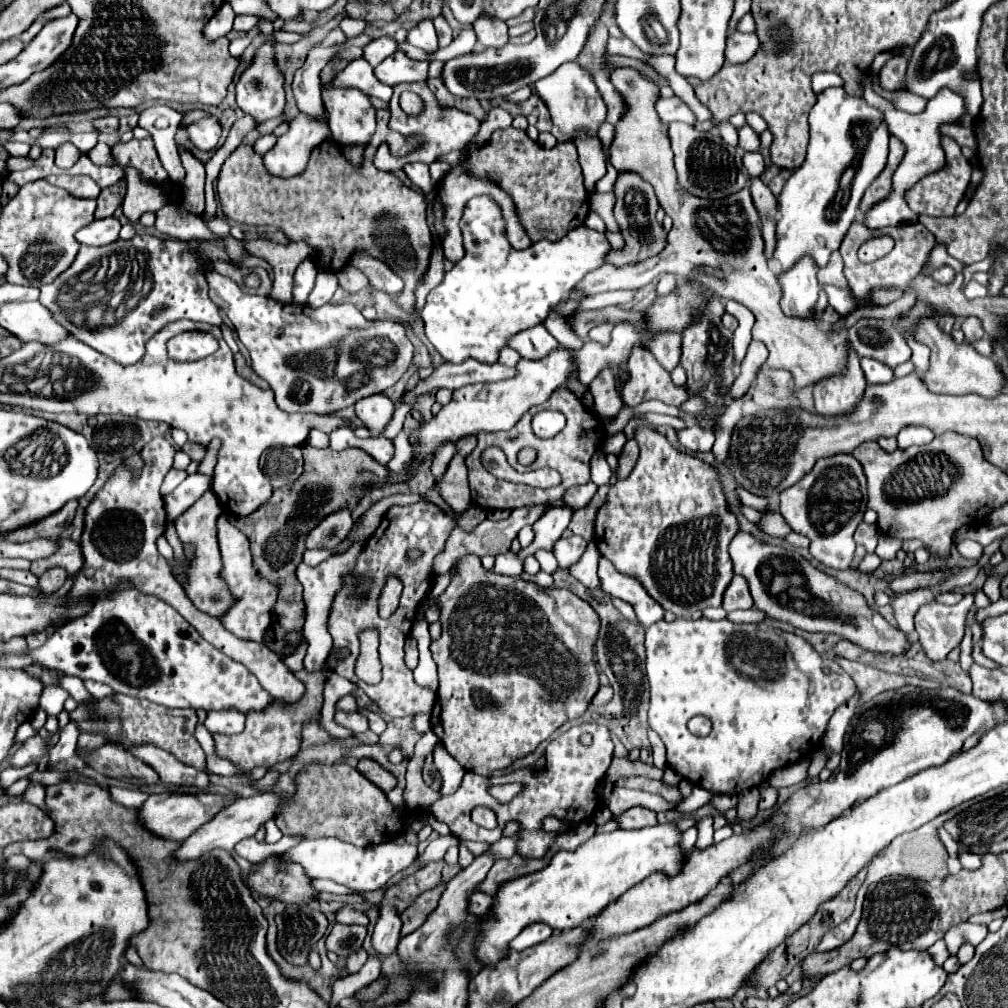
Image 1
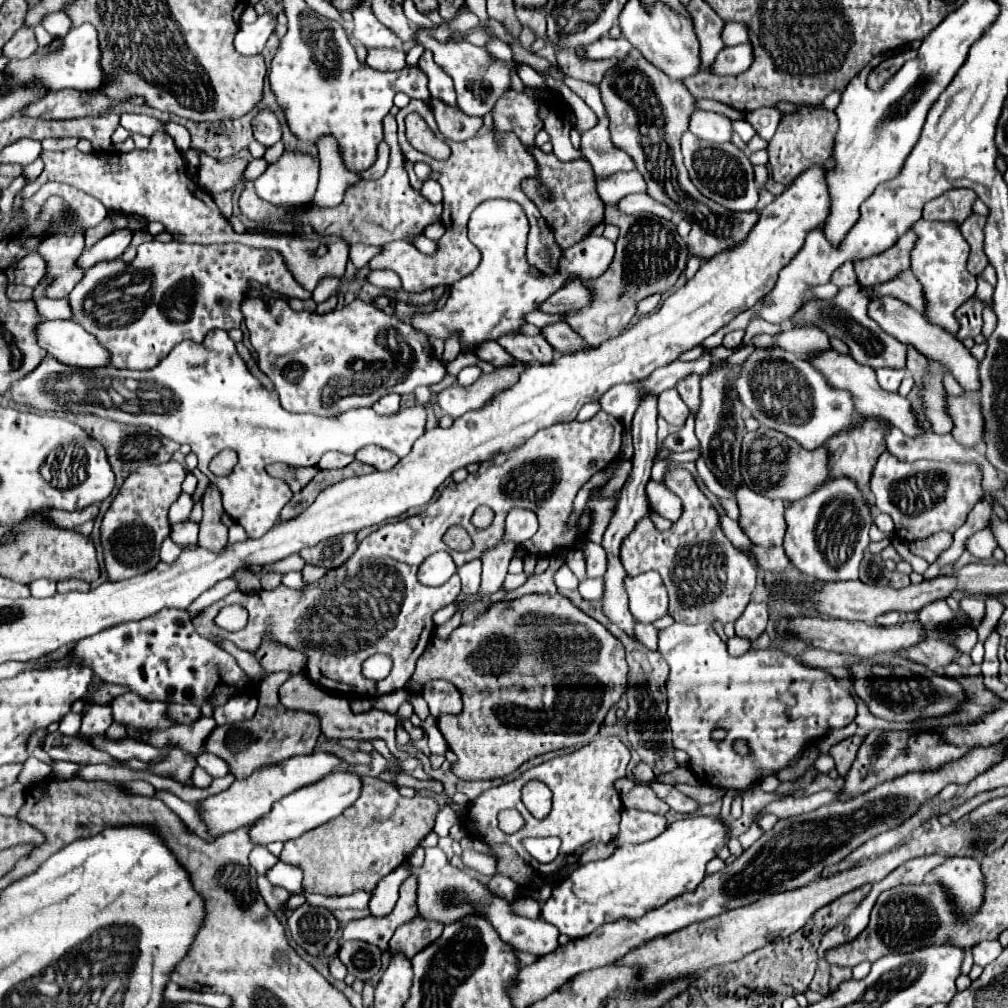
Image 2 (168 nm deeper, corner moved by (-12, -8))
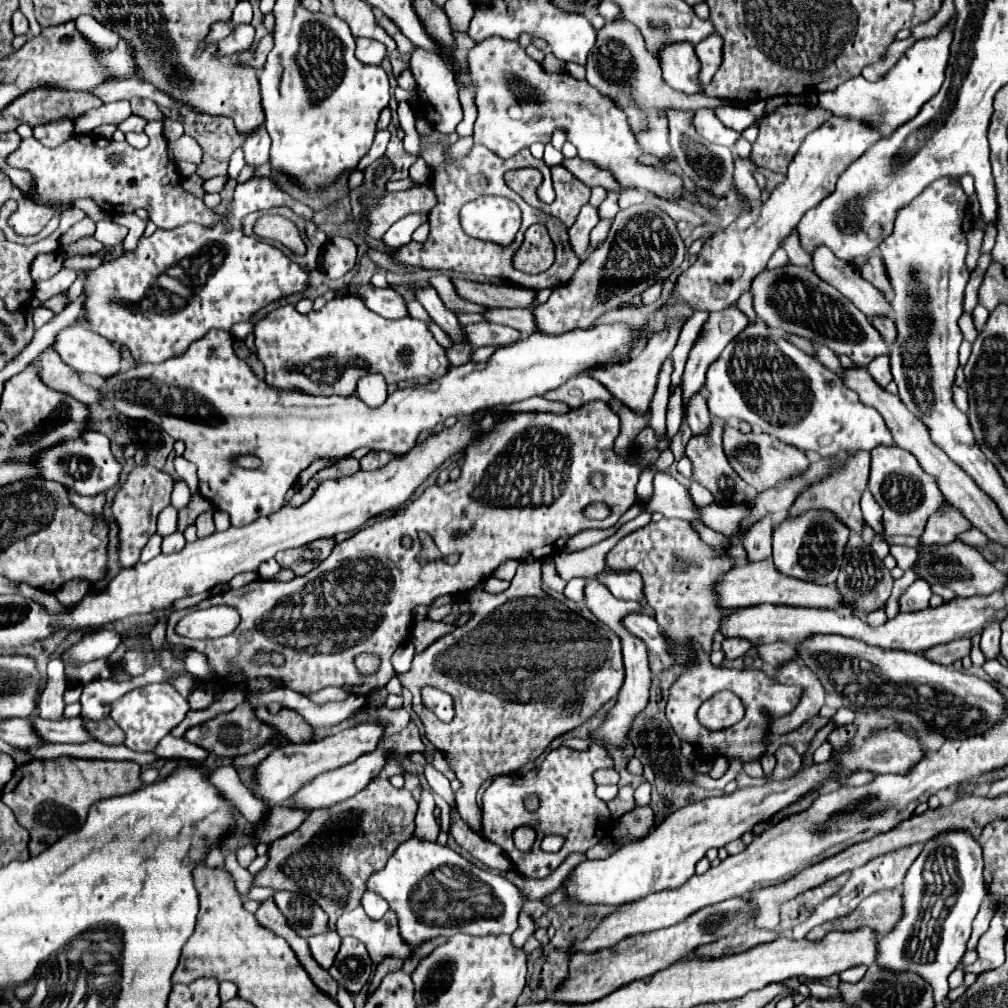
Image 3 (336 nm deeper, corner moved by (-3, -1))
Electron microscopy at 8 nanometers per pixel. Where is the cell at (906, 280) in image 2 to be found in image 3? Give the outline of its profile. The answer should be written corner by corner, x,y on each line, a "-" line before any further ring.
879,252
867,256
867,260
861,266
861,274
879,292
883,292
885,298
891,298
893,296
893,290
891,290
891,284
889,284
889,278
887,278
887,272
885,272
885,266
883,266
883,260
881,260
881,254

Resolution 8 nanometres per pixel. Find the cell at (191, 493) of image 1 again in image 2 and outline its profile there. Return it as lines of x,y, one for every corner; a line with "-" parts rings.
186,519
182,523
174,523
172,525
172,533
170,537
178,543
178,545
190,545
198,541
198,523

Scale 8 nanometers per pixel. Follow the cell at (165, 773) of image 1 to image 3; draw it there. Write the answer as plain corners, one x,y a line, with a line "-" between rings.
35,716
31,724
35,728
35,734
39,734
43,742
87,742
91,740
91,736
81,724
81,718
51,722
51,720
43,720

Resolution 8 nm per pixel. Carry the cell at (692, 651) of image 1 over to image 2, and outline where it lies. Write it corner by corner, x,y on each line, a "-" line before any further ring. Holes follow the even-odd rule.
674,623
672,627
666,627
658,633
658,651
670,665
666,693
674,749
682,749
688,753
690,771
700,779
700,783
710,787
734,791
752,789
754,785
758,785
760,779
776,775
780,769
788,767
806,745
816,743
832,729
846,727
856,717
856,701
844,681
838,681
824,669
796,663
794,657
788,653
780,653
784,655
780,665
762,663
756,657
756,649
732,657
726,649
726,643
716,635
712,625
-
714,727
724,727
728,731
724,741
712,741
710,731
-
740,737
746,739
750,747
748,755
738,755
736,751
732,751
734,741

